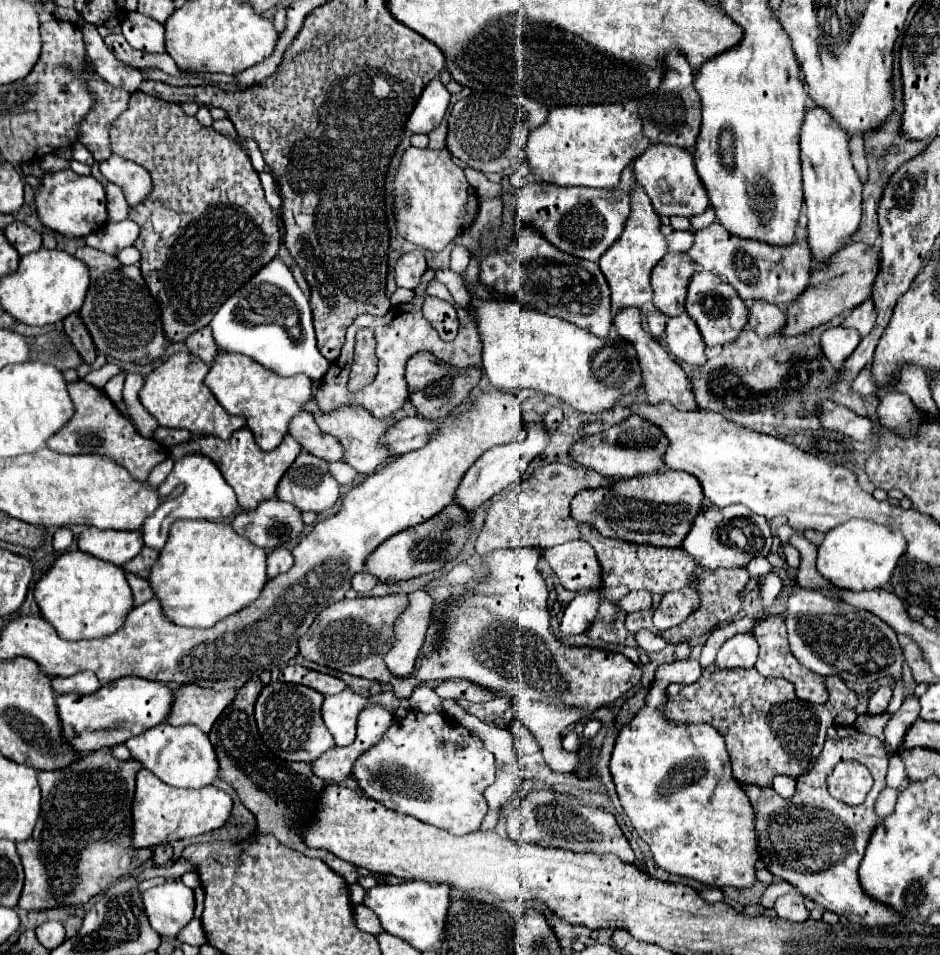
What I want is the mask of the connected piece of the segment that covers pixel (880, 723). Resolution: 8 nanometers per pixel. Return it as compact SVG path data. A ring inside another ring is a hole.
M862 713L862 715L858 715L858 719L856 719L854 727L856 727L858 731L866 733L866 735L874 735L874 737L878 737L880 741L884 741L882 729L884 729L884 725L886 725L886 721L888 721L888 719L890 719L888 715L872 717L872 715L868 715L868 713Z

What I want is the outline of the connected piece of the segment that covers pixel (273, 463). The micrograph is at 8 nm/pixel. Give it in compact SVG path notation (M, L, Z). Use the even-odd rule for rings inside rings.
M244 427L244 429L238 429L228 441L222 441L222 439L216 439L216 437L208 435L208 437L196 437L192 441L188 441L188 443L176 445L176 447L170 449L170 457L174 461L178 461L178 459L182 459L182 457L186 457L190 453L200 453L200 455L212 459L216 463L216 467L220 469L220 473L224 475L224 479L228 481L228 485L234 489L240 507L244 511L254 511L256 505L260 505L262 501L268 501L268 499L276 497L276 487L278 487L284 471L288 471L288 467L298 457L300 449L302 447L292 439L292 435L286 435L284 441L274 451L264 453L254 443L252 431L248 427Z

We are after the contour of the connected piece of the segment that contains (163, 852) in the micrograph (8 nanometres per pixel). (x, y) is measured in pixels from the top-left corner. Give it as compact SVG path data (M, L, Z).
M160 843L158 847L154 847L154 857L152 857L158 865L164 865L172 859L172 845L170 843Z

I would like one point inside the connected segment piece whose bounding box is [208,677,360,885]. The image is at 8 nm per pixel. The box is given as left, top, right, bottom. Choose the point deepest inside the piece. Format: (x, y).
(284, 795)

